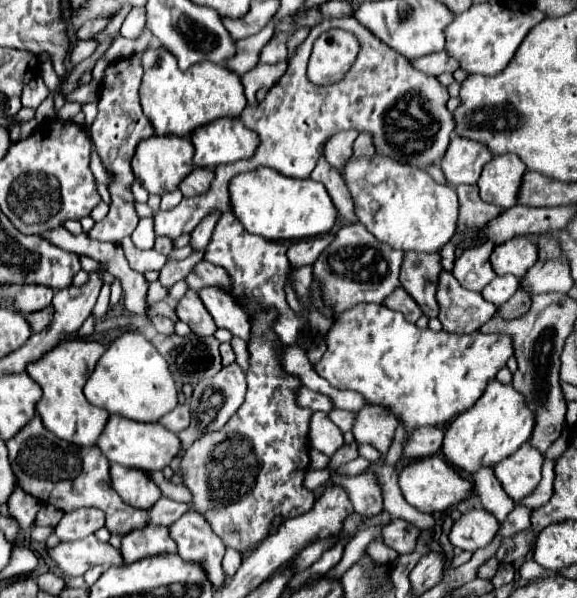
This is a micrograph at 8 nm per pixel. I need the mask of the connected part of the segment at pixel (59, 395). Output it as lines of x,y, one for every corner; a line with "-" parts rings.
63,341
53,351
49,351
43,359
31,363
27,367
27,375
37,381
43,389
43,399
37,403
37,413
43,419
43,425
63,441
95,447
97,437
103,433
109,413
91,405
83,395
83,385
93,373
101,353
105,353
105,345
97,341

